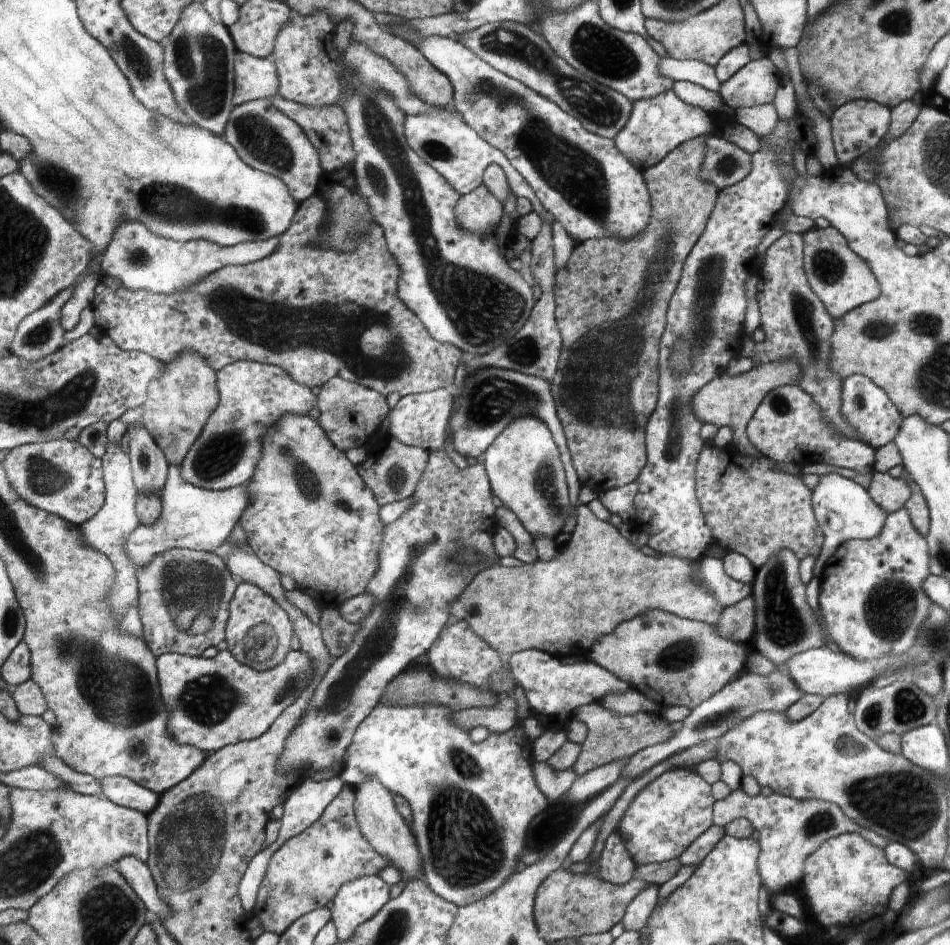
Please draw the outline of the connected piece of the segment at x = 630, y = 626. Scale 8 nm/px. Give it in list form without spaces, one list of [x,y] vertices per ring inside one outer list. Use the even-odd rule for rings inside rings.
[[[650,609],[641,616],[622,622],[614,633],[602,637],[589,650],[588,658],[609,670],[620,680],[625,680],[631,688],[656,704],[682,705],[692,710],[746,670],[752,651],[747,644],[724,638],[711,624],[685,619],[660,609]]]

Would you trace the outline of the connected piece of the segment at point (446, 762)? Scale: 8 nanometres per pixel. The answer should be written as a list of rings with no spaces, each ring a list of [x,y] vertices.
[[[380,702],[373,712],[361,722],[353,742],[343,761],[342,772],[329,779],[312,781],[306,779],[295,788],[284,802],[284,812],[277,839],[264,847],[250,861],[238,883],[239,897],[245,914],[252,915],[257,892],[265,879],[269,860],[289,839],[305,831],[315,823],[326,806],[337,797],[346,784],[355,789],[370,777],[376,777],[392,793],[398,812],[410,824],[422,863],[422,877],[430,889],[457,907],[471,905],[500,889],[518,870],[520,854],[526,846],[526,830],[536,814],[550,804],[550,800],[538,789],[534,780],[531,752],[532,741],[525,737],[521,724],[503,733],[490,733],[482,742],[470,739],[470,731],[455,725],[454,710],[444,705],[400,706]]]

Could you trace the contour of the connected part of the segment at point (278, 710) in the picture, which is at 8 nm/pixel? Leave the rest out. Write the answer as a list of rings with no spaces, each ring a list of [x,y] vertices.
[[[221,648],[211,659],[178,653],[156,657],[161,695],[165,705],[172,710],[172,736],[176,742],[195,746],[206,754],[226,745],[254,740],[268,732],[315,676],[314,662],[300,650],[290,650],[280,665],[264,672],[242,664],[227,648]]]

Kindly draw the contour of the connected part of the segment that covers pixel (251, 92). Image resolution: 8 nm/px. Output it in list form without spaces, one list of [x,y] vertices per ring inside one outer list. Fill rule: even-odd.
[[[236,54],[236,96],[234,106],[256,99],[269,99],[277,95],[279,87],[276,65],[269,57]]]

